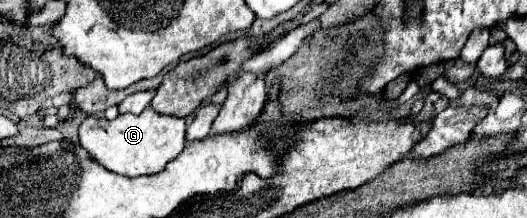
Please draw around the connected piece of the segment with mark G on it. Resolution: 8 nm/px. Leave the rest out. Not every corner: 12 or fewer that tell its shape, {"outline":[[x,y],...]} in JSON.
{"outline":[[86,117],[80,145],[112,173],[152,175],[184,151],[186,119]]}

